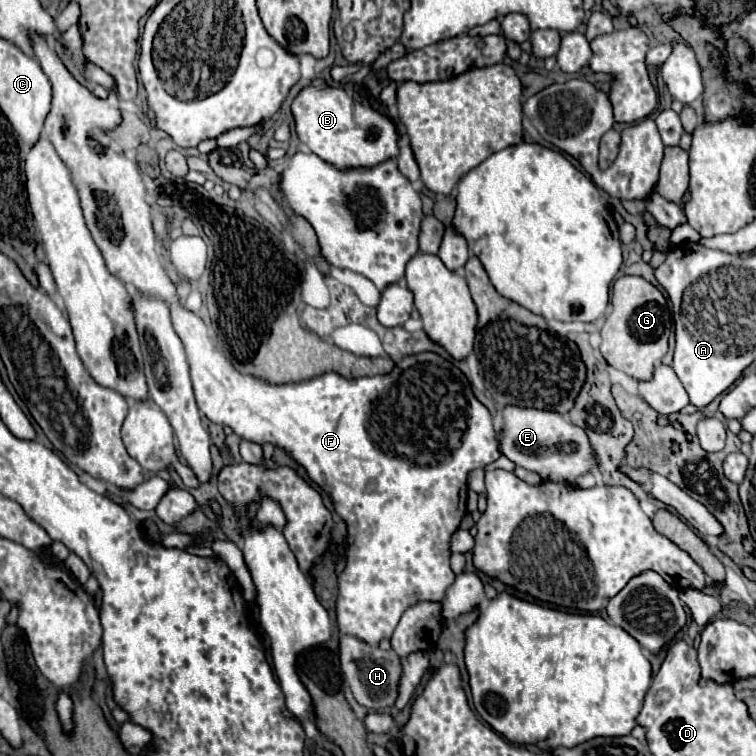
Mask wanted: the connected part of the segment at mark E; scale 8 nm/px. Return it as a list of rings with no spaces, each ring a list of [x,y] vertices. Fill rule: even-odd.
[[[504,407],[502,409],[504,427],[502,427],[502,451],[518,467],[534,471],[542,481],[572,483],[578,475],[586,475],[592,467],[598,465],[596,453],[588,441],[588,435],[566,421],[556,411],[538,411],[524,407]]]

